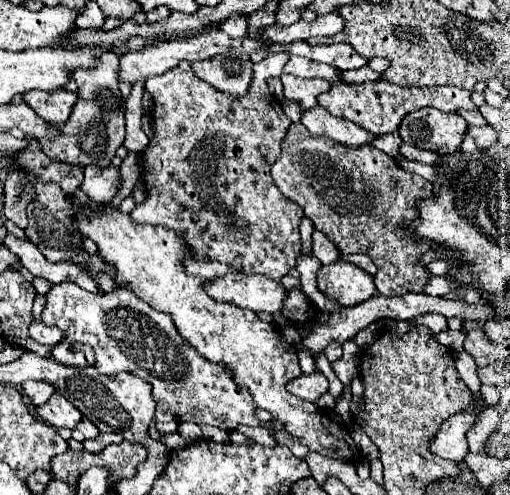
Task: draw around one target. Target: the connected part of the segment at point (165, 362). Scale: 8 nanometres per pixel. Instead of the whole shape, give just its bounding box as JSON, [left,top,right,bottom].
[41,282,267,432]

